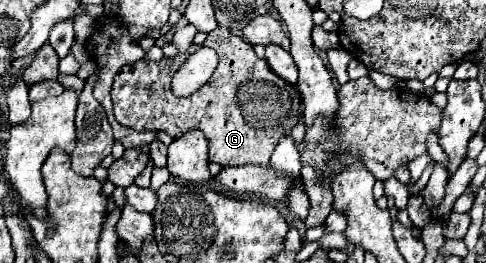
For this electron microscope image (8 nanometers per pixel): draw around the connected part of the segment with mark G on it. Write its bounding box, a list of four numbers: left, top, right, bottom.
[111,28,303,168]

